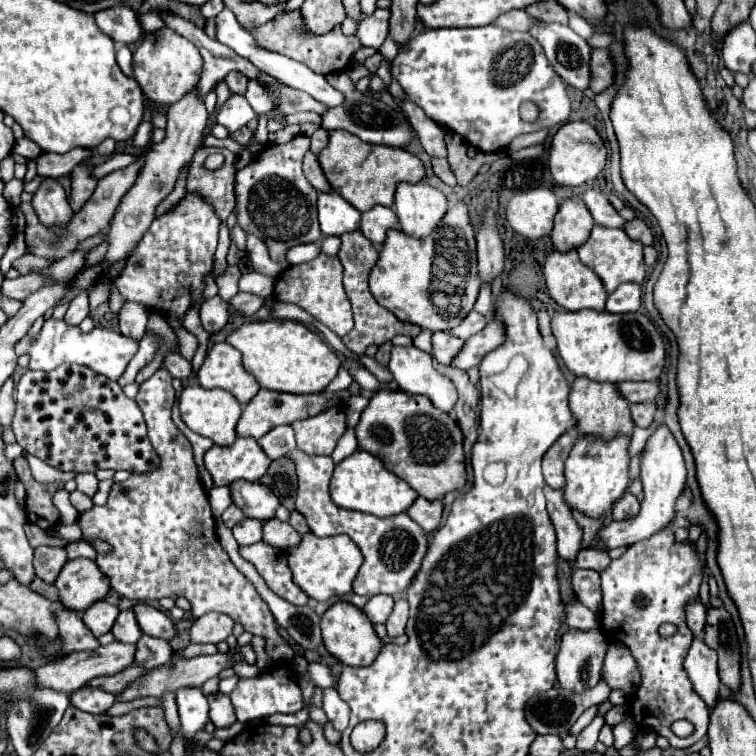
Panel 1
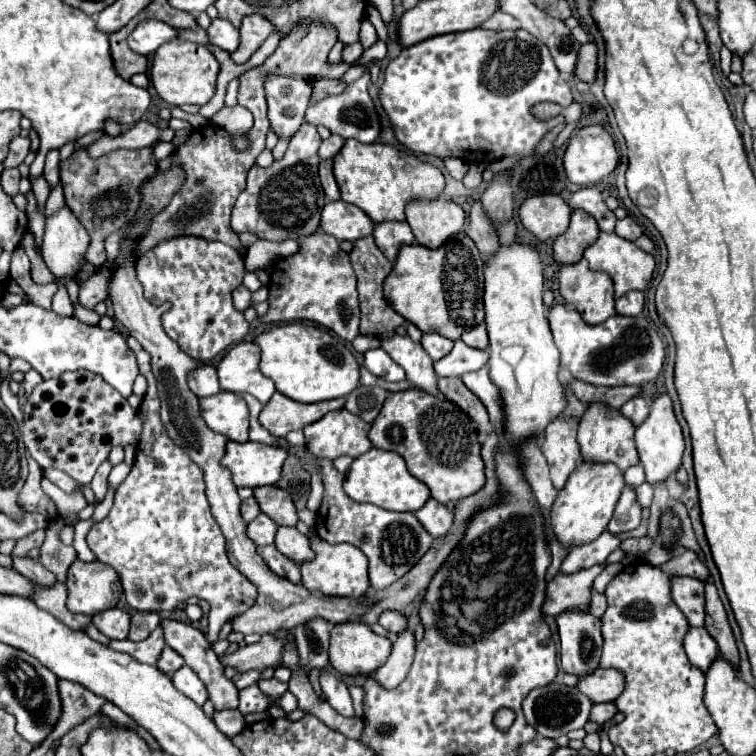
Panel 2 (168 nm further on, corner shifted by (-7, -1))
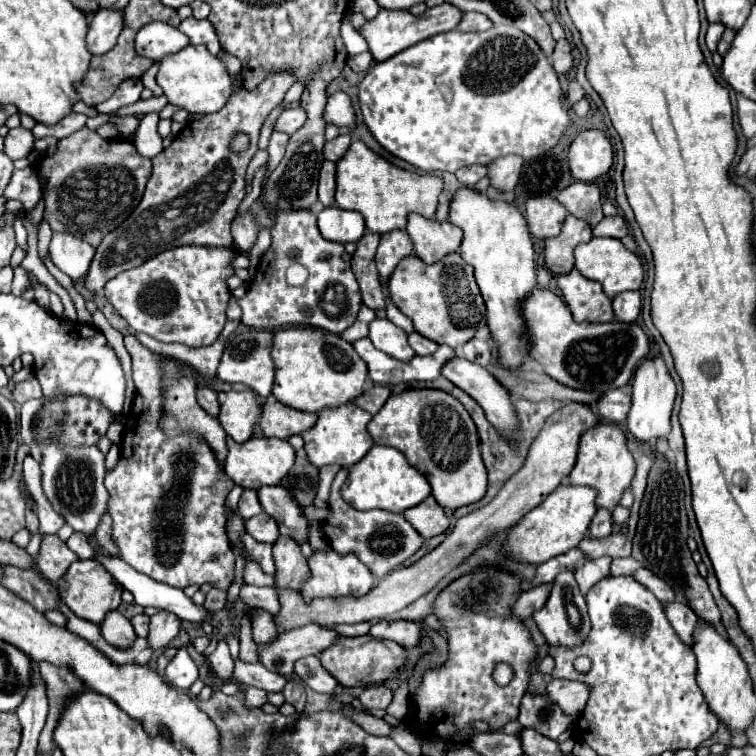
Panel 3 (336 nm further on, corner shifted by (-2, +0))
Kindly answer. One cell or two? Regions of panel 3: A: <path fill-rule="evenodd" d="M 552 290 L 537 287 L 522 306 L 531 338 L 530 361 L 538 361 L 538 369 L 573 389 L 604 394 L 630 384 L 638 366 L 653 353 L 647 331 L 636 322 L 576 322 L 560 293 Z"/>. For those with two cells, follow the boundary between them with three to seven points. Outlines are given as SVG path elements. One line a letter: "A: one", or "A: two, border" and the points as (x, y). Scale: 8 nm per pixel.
A: one

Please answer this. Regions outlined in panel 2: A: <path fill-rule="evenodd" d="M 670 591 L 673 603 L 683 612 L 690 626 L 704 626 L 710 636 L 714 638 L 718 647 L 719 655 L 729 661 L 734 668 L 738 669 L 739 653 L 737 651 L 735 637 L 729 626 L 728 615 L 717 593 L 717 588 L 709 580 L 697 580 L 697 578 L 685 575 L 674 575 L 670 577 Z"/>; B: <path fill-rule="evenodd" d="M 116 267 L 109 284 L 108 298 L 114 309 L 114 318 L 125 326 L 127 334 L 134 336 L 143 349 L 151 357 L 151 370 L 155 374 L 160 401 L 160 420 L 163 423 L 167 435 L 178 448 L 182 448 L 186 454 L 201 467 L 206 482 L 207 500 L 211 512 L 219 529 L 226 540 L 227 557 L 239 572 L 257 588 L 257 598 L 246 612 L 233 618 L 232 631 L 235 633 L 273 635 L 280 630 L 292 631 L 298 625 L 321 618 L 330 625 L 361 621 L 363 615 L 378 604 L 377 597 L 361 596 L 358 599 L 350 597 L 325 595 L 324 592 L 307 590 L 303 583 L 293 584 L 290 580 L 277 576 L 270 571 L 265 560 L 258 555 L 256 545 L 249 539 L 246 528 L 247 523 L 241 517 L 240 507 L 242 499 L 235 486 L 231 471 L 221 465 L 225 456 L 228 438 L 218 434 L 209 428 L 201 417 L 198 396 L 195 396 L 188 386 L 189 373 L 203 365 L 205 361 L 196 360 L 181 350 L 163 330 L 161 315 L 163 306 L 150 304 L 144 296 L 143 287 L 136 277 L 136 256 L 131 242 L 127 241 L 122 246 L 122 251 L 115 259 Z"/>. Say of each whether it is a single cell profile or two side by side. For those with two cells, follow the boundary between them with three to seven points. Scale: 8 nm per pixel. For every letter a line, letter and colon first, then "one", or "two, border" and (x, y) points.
A: two, border (704, 581), (704, 603), (704, 625)
B: one

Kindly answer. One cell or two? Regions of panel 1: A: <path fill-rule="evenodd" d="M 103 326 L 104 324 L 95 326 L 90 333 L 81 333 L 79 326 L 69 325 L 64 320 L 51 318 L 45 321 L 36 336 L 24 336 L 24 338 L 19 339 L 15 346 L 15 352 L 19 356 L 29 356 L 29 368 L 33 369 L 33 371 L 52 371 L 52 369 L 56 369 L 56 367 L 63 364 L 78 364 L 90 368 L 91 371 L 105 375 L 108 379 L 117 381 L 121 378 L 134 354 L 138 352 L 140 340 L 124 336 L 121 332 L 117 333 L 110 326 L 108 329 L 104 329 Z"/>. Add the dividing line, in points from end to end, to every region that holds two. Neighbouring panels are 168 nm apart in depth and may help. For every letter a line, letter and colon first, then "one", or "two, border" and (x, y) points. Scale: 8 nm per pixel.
A: one

